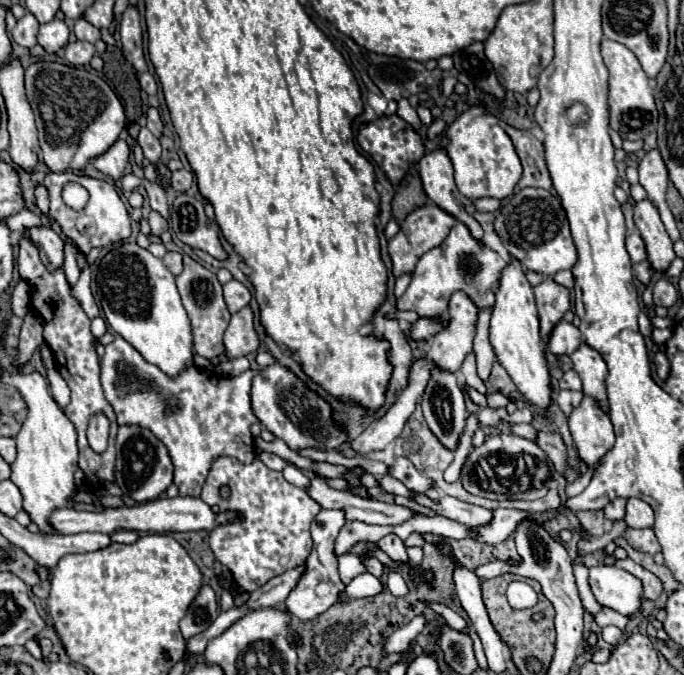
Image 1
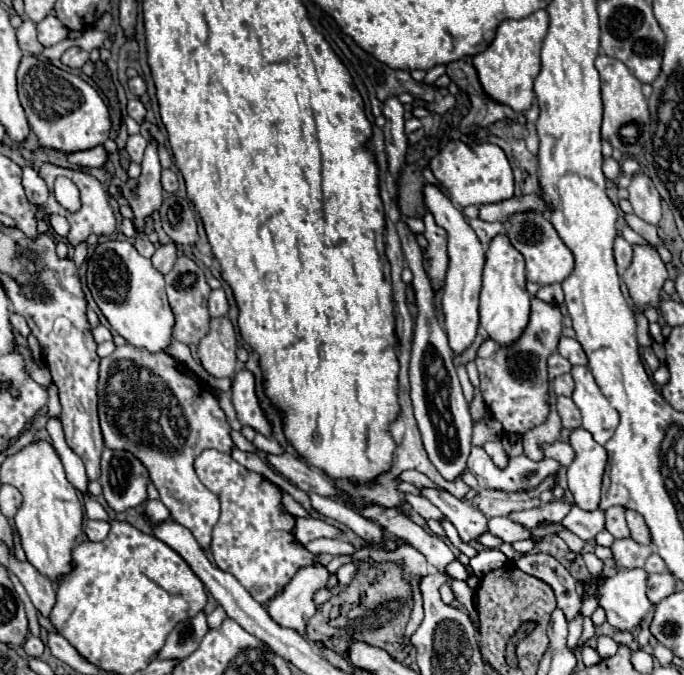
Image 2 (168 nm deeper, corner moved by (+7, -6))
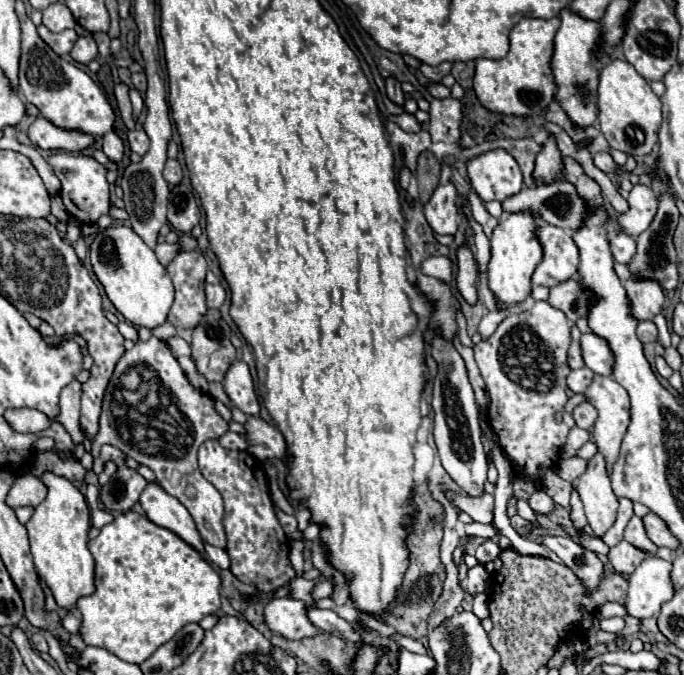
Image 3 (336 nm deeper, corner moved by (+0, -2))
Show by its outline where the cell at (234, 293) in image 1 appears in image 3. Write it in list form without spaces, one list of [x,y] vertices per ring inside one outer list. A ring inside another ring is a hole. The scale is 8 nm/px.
[[[207,285],[205,293],[207,293],[207,305],[211,309],[219,309],[223,305],[223,301],[225,301],[225,289],[221,285]]]

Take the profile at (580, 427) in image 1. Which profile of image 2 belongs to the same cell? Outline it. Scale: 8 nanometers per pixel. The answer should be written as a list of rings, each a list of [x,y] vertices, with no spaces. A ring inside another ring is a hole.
[[[582,427],[572,431],[570,445],[576,451],[574,463],[568,467],[568,489],[574,505],[584,511],[596,511],[606,467],[606,449]]]

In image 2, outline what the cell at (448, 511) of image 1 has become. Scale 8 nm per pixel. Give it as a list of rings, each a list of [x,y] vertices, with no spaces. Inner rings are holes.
[[[492,517],[488,521],[490,533],[502,537],[506,543],[514,543],[520,539],[530,539],[534,543],[540,543],[542,537],[532,535],[530,529],[524,529],[524,525],[516,525],[516,521],[508,521],[508,517]]]

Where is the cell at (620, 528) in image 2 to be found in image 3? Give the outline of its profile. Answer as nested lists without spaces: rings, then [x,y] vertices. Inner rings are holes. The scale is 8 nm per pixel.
[[[631,517],[631,521],[625,527],[625,541],[629,541],[631,545],[647,551],[649,555],[653,555],[657,551],[657,545],[653,545],[647,535],[645,535],[645,527],[643,521],[639,517]]]

